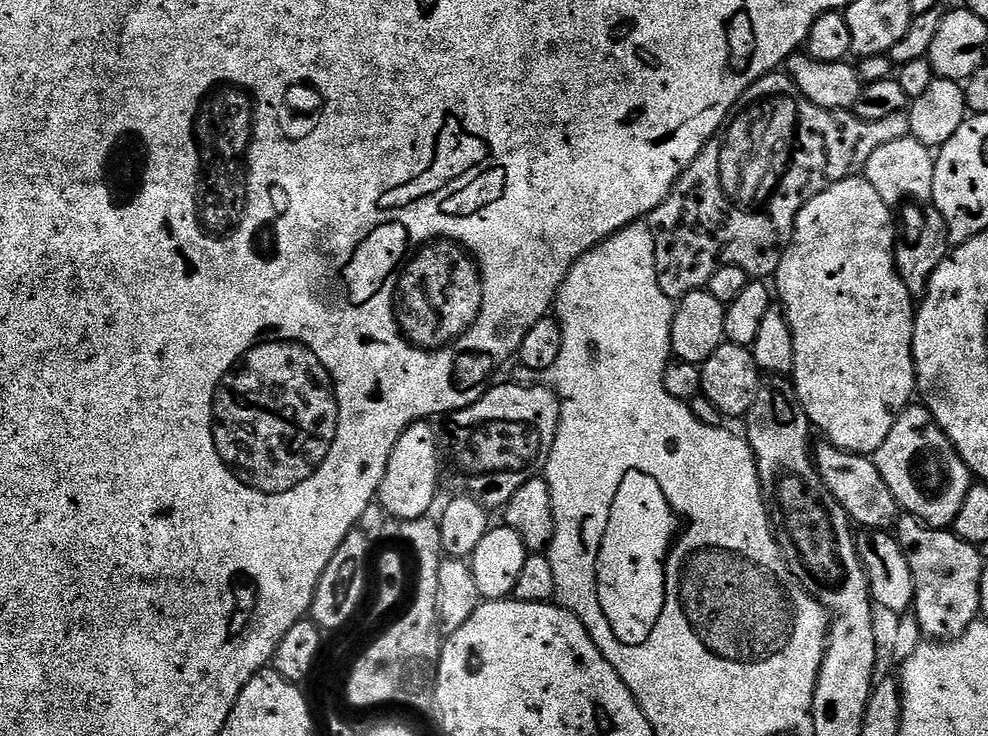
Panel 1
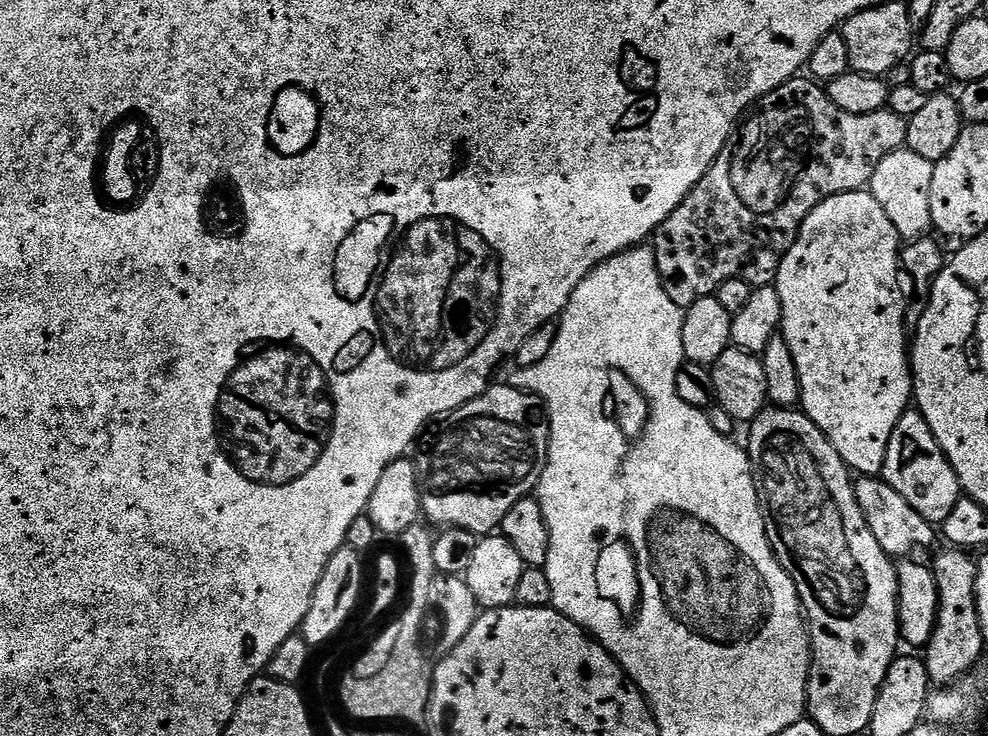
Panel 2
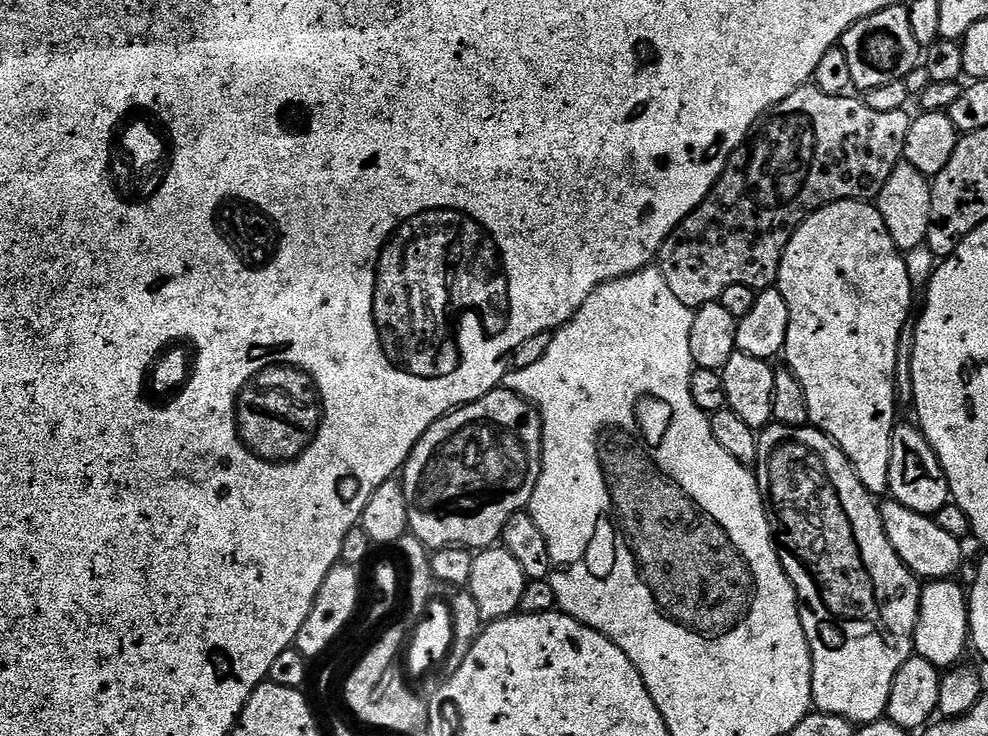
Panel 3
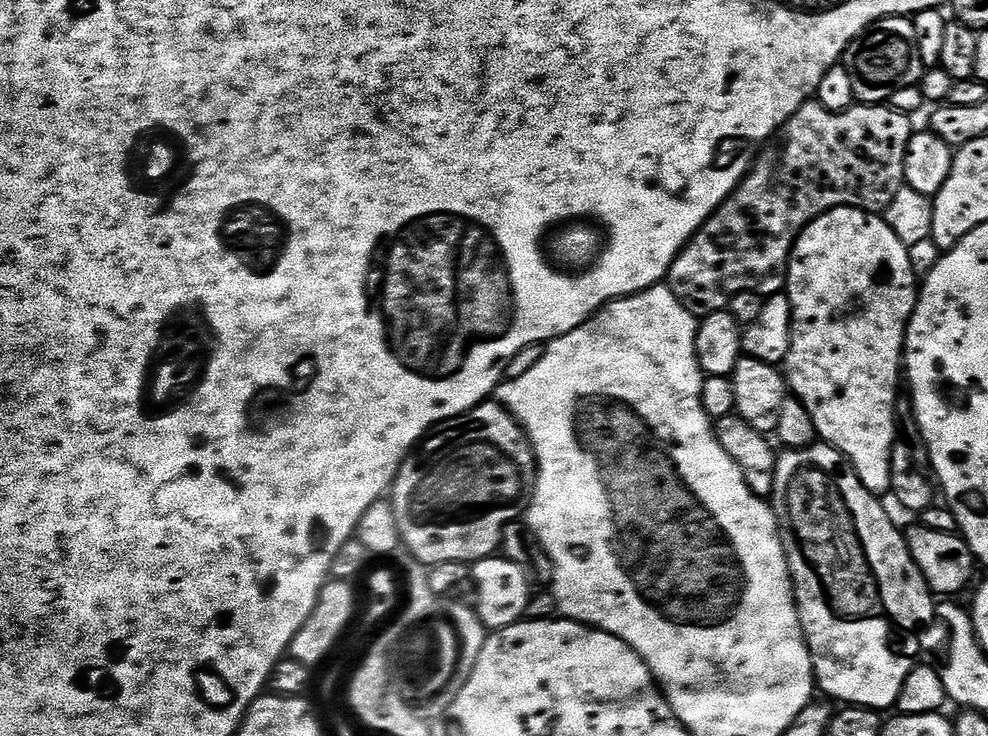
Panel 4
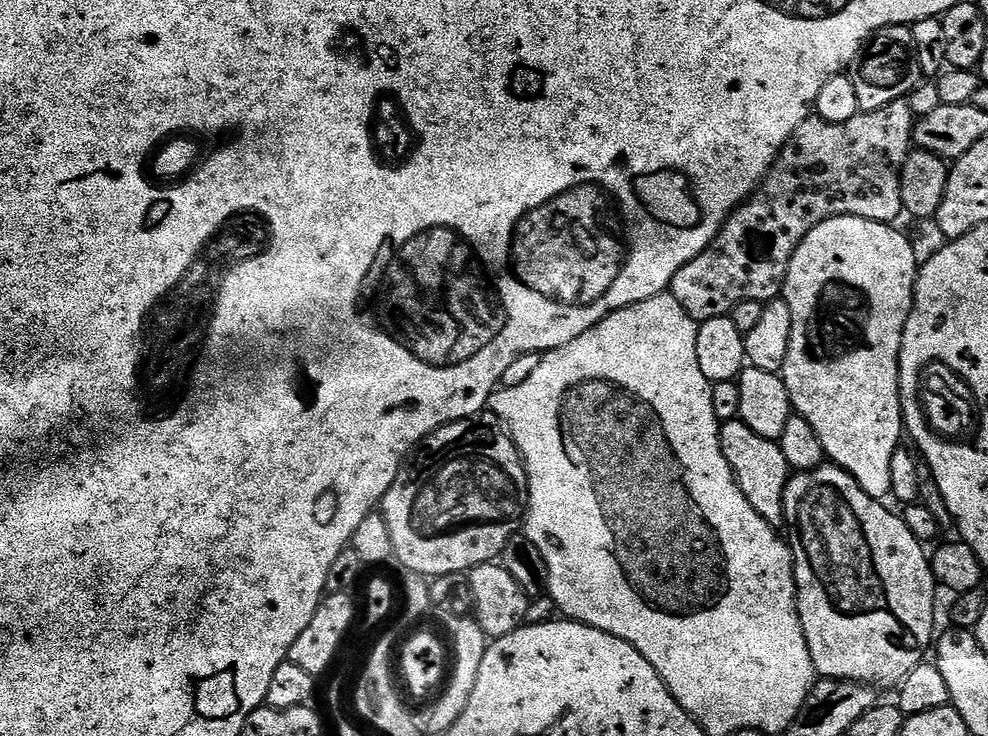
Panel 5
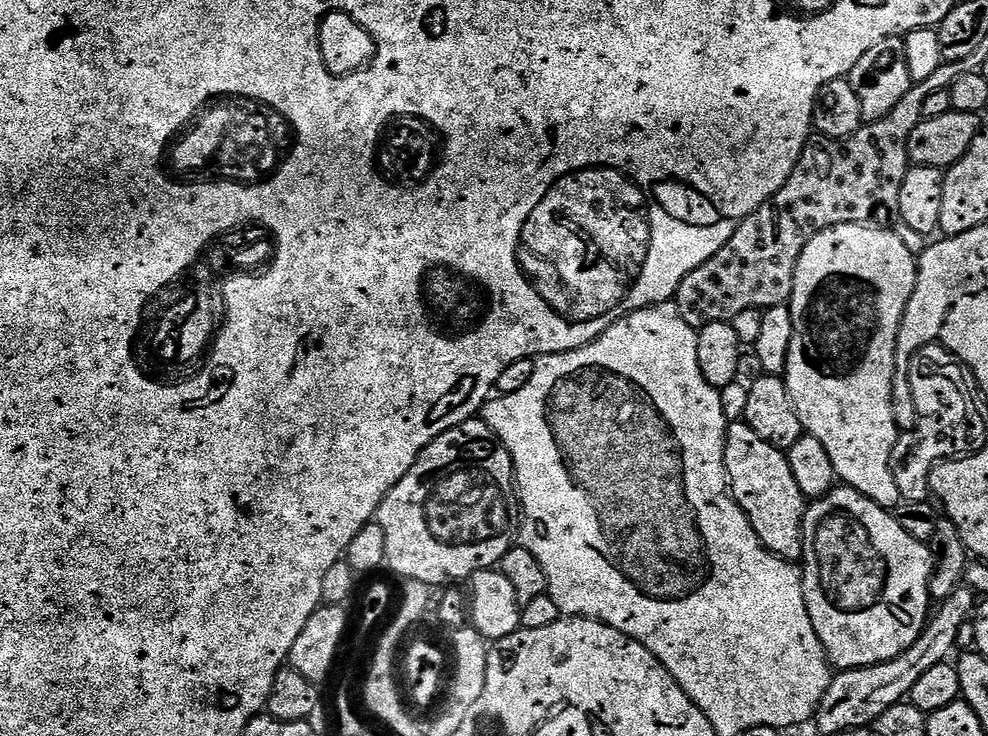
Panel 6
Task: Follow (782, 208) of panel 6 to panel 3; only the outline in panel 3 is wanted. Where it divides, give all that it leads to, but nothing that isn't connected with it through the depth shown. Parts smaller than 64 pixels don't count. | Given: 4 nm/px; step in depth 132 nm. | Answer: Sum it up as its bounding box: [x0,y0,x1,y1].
[658,86,913,310]

